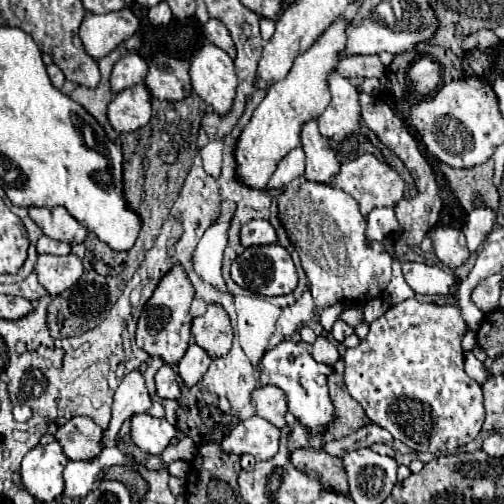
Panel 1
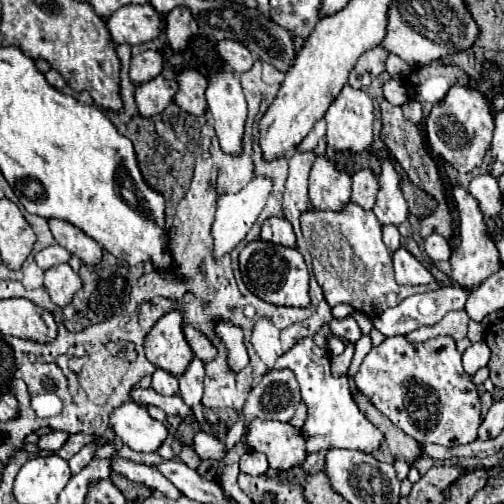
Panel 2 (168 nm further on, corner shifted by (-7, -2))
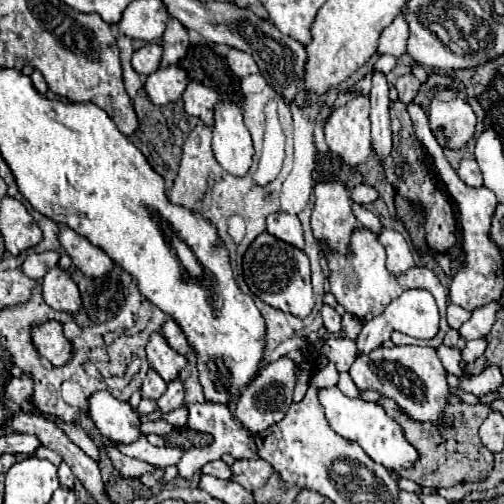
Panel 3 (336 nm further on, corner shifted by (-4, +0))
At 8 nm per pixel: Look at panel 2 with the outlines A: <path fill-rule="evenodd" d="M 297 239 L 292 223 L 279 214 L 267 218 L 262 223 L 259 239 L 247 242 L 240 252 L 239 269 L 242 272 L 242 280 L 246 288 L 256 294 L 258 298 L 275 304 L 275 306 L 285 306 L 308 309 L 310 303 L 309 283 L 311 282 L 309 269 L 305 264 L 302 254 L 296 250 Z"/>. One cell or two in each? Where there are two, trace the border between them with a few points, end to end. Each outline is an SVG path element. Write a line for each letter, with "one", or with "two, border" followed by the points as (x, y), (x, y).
A: two, border (259, 239), (277, 243), (294, 248)

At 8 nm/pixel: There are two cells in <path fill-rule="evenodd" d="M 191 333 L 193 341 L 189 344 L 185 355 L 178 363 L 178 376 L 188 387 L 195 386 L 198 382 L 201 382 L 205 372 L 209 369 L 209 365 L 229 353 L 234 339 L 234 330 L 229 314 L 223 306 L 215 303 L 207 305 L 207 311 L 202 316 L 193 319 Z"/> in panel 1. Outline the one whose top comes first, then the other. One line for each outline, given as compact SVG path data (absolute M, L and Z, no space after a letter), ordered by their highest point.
M220 304L207 305L207 311L193 319L191 333L194 342L216 361L229 353L233 345L234 330L230 317Z
M193 340L187 347L183 358L179 360L178 376L186 386L195 386L202 381L205 372L209 369L209 365L214 362L216 360Z

